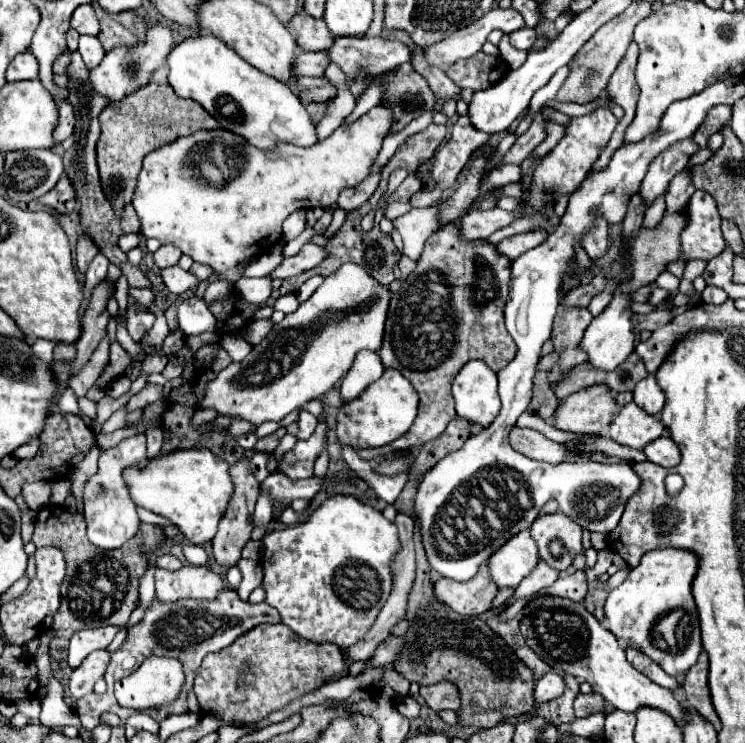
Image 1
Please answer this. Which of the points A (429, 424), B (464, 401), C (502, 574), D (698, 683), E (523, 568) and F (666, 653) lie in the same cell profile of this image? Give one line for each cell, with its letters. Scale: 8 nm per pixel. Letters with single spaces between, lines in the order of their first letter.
A
B
C E
D
F

